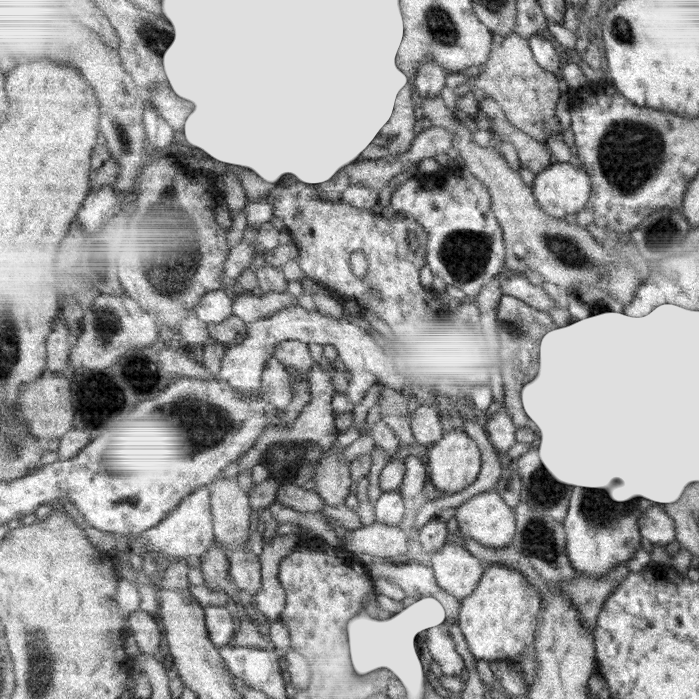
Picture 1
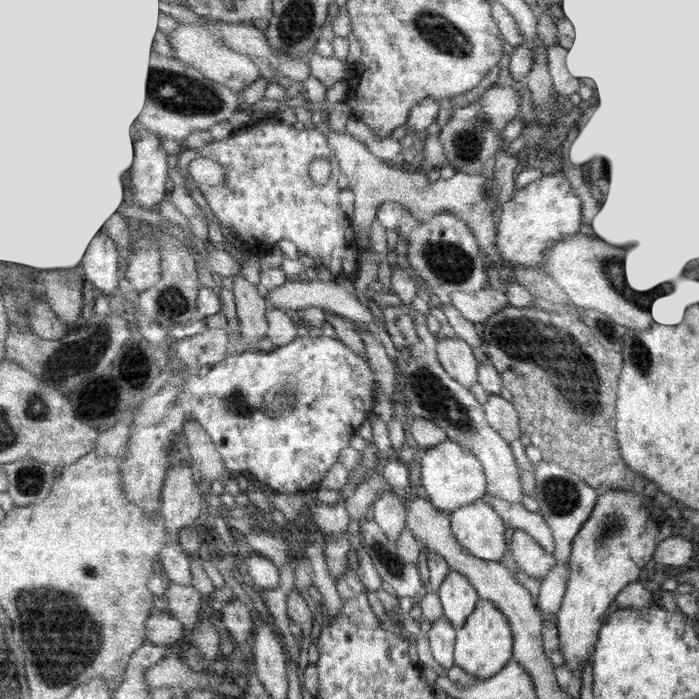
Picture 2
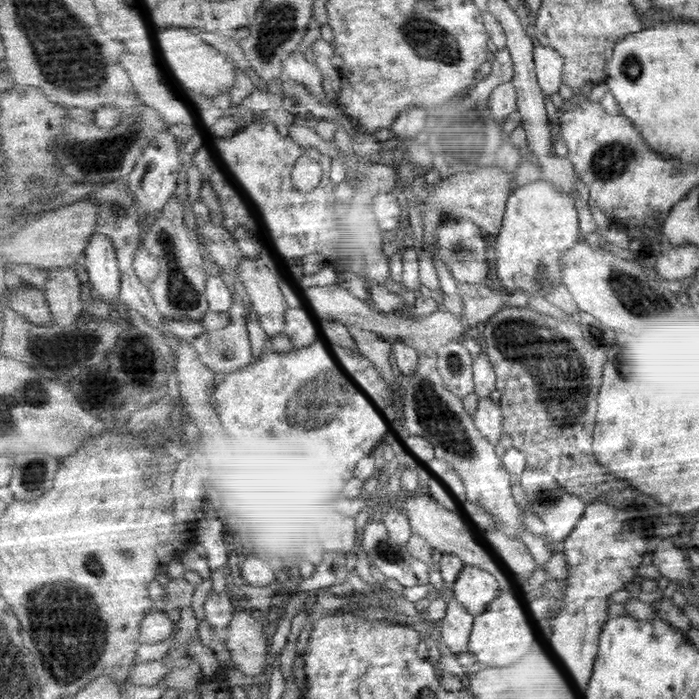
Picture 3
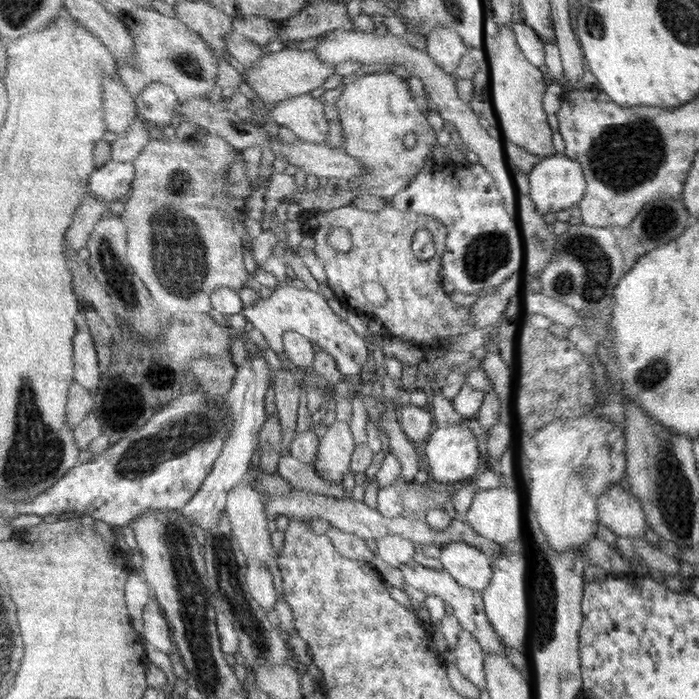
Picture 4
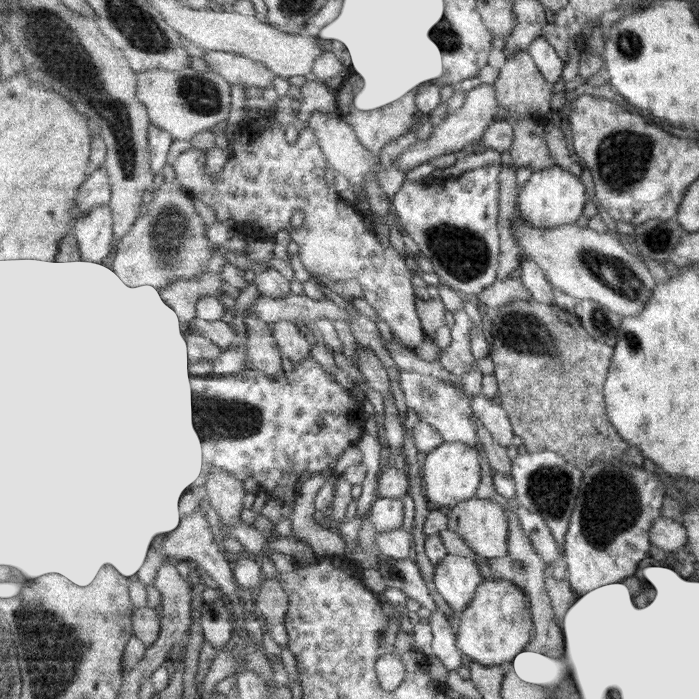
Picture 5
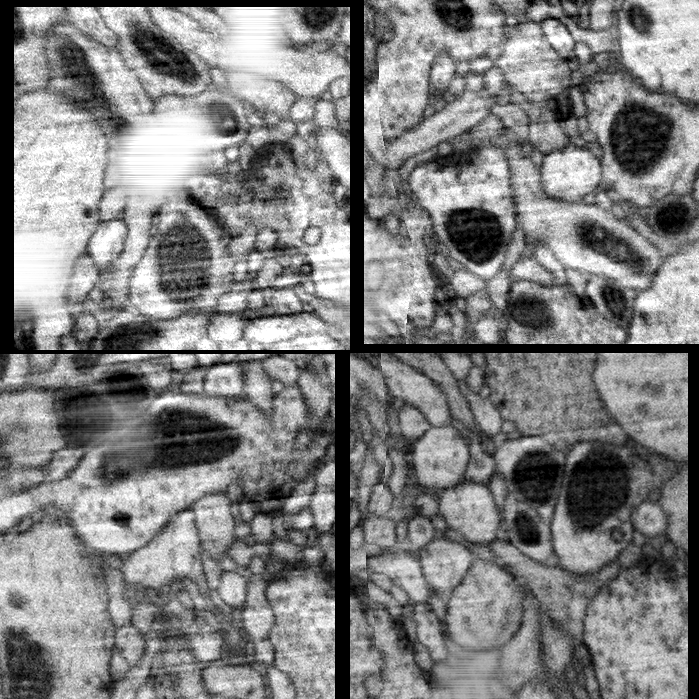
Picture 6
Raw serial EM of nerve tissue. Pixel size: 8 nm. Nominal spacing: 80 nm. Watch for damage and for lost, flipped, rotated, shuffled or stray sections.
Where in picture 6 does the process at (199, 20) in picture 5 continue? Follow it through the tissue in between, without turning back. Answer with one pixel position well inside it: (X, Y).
(309, 73)

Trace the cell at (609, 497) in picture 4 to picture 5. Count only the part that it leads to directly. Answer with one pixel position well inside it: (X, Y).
(667, 535)

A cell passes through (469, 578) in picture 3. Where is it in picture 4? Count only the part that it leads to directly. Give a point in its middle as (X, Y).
(470, 567)

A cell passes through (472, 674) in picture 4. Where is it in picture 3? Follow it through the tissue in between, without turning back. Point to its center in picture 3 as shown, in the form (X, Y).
(457, 627)

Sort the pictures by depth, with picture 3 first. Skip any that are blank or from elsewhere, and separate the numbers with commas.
3, 2, 5, 6, 1, 4

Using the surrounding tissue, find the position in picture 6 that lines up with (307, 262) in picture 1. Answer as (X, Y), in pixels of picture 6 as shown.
(321, 283)

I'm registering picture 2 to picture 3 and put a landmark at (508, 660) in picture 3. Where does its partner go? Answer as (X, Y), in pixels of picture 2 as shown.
(487, 675)

